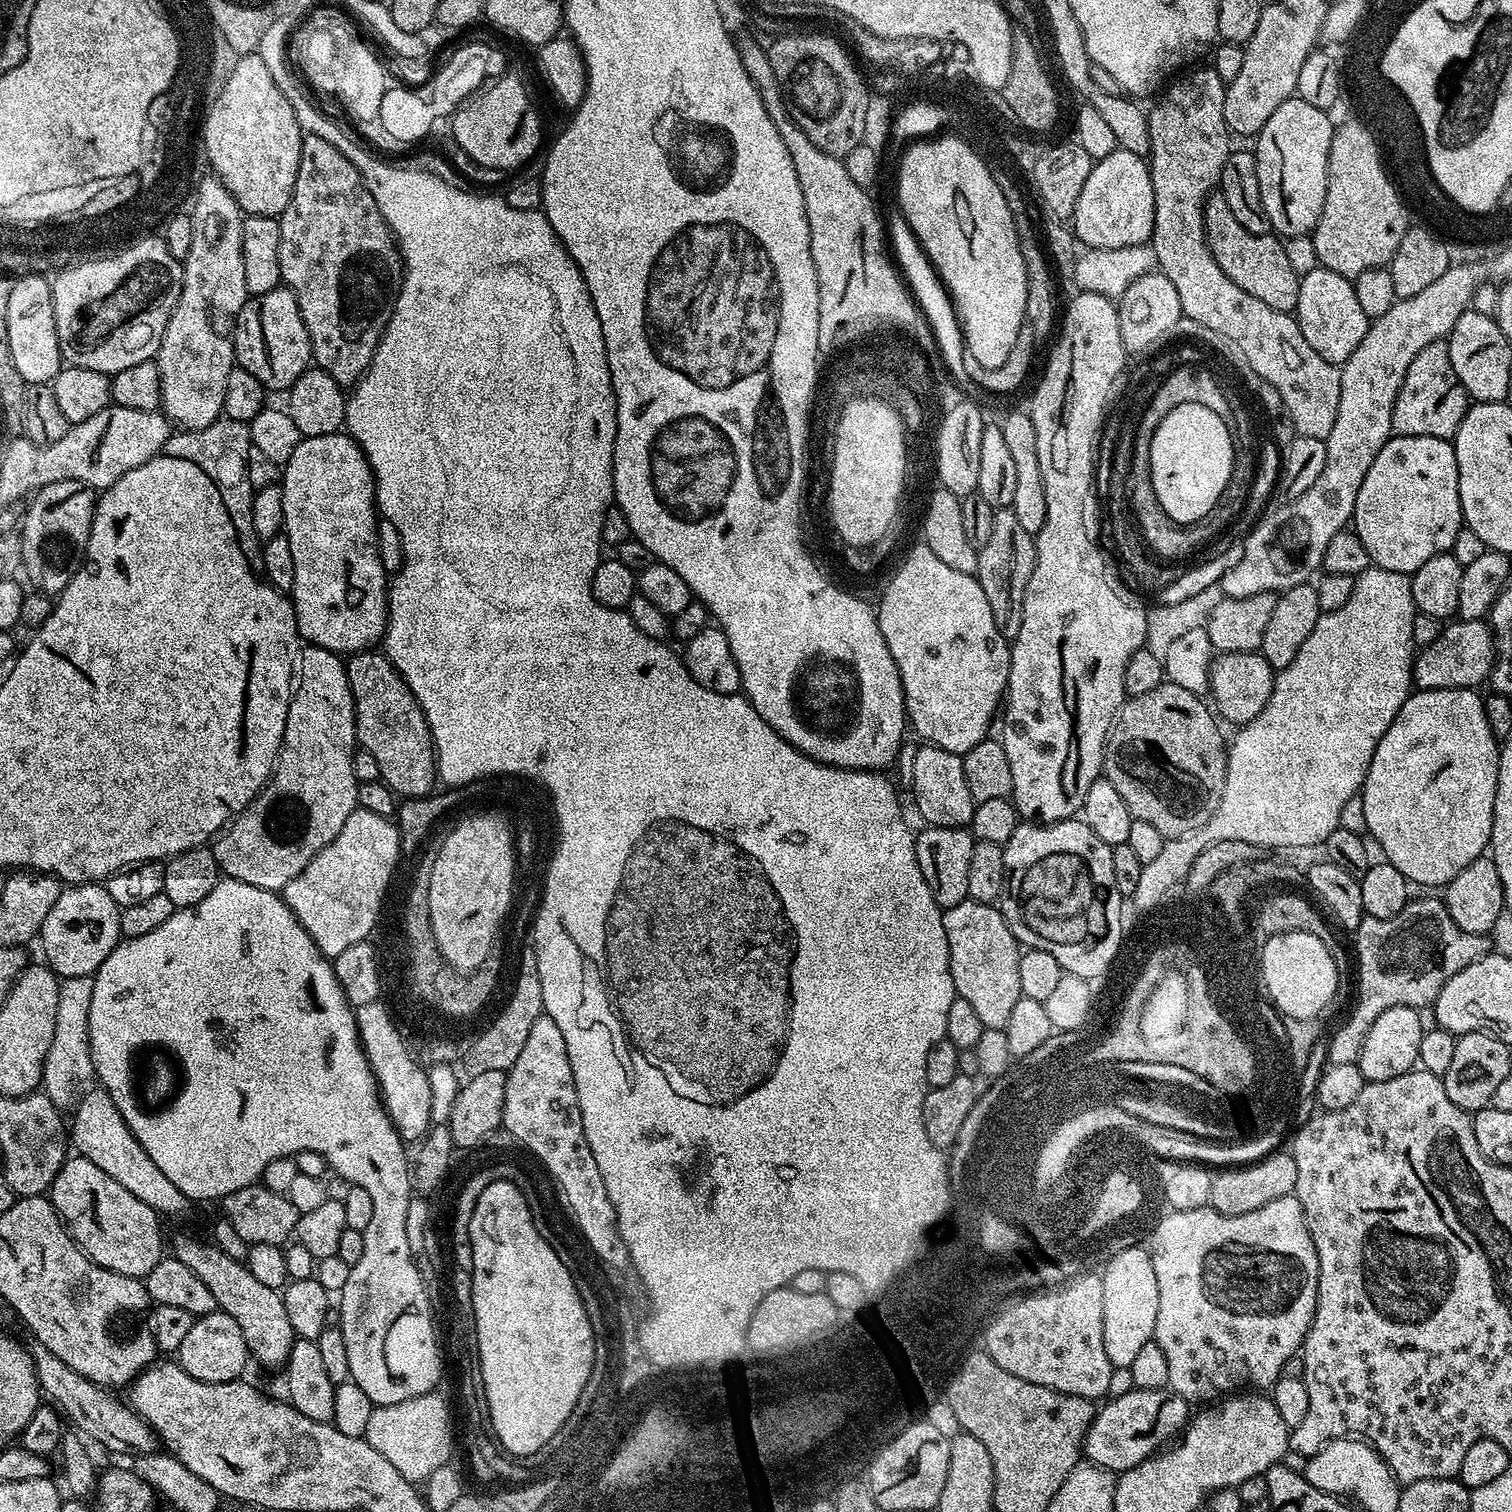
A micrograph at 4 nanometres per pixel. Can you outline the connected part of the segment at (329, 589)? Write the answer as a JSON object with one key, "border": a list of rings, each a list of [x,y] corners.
{"border":[[[347,431],[331,432],[321,436],[306,436],[301,439],[288,461],[282,465],[282,514],[284,515],[283,535],[290,542],[290,550],[294,553],[294,582],[290,589],[290,599],[296,611],[296,625],[301,637],[309,645],[325,648],[337,654],[351,654],[353,652],[367,652],[375,649],[383,641],[384,628],[388,624],[388,585],[386,575],[379,557],[379,539],[376,536],[378,509],[376,506],[376,480],[372,477],[372,467],[364,457],[364,451],[358,446],[355,438]]]}

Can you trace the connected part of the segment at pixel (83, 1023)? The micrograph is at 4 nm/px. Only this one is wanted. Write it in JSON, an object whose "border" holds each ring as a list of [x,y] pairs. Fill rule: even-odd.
{"border":[[[65,976],[60,980],[54,1042],[50,1042],[50,1050],[46,1054],[42,1091],[61,1110],[71,1109],[80,1100],[87,1080],[91,1081],[94,1076],[90,1054],[90,1002],[93,999],[92,976]]]}

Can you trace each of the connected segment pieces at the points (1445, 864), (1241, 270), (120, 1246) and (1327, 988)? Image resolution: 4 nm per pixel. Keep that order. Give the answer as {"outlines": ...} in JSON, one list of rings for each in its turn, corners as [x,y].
{"outlines":[[[[1425,688],[1413,691],[1406,698],[1402,710],[1390,722],[1386,734],[1377,742],[1374,750],[1374,758],[1370,758],[1370,766],[1366,770],[1364,787],[1359,793],[1362,798],[1362,806],[1366,810],[1367,835],[1376,839],[1378,847],[1384,851],[1383,859],[1394,866],[1413,885],[1425,884],[1425,889],[1432,890],[1435,884],[1447,886],[1450,881],[1470,862],[1474,862],[1479,856],[1485,855],[1492,838],[1492,823],[1494,822],[1494,794],[1498,790],[1498,766],[1500,765],[1500,744],[1494,734],[1491,733],[1490,722],[1487,721],[1484,709],[1483,695],[1478,694],[1476,688]]],[[[1219,190],[1213,191],[1204,203],[1204,237],[1208,240],[1214,262],[1218,262],[1222,274],[1226,274],[1234,286],[1242,286],[1246,294],[1266,302],[1266,306],[1274,306],[1274,310],[1295,313],[1301,277],[1286,259],[1284,240],[1272,234],[1250,234],[1250,230],[1246,230],[1246,226],[1240,225],[1238,218],[1234,218]]],[[[76,1154],[65,1159],[52,1183],[50,1199],[73,1240],[98,1266],[106,1270],[114,1270],[118,1274],[143,1278],[150,1270],[154,1270],[156,1263],[162,1259],[162,1251],[160,1252],[160,1221],[162,1220],[157,1211],[130,1194],[121,1183],[110,1178],[109,1174],[94,1166],[86,1157]]],[[[1287,932],[1263,941],[1259,949],[1259,970],[1266,990],[1274,998],[1279,1013],[1290,1019],[1314,1019],[1336,996],[1340,972],[1336,969],[1337,957],[1326,950],[1314,934]]]]}

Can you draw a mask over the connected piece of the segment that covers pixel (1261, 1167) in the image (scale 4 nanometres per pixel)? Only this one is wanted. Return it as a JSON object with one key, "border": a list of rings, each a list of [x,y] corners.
{"border":[[[1273,1150],[1267,1156],[1243,1166],[1228,1166],[1217,1171],[1210,1182],[1208,1204],[1211,1208],[1223,1216],[1250,1214],[1250,1210],[1258,1210],[1266,1206],[1266,1202],[1293,1195],[1298,1182],[1298,1166],[1294,1166],[1291,1151],[1280,1151]]]}

